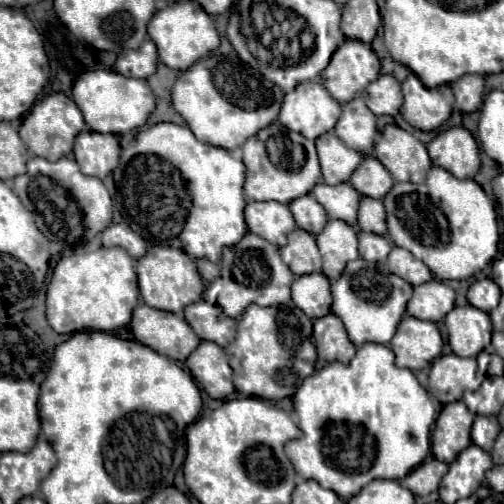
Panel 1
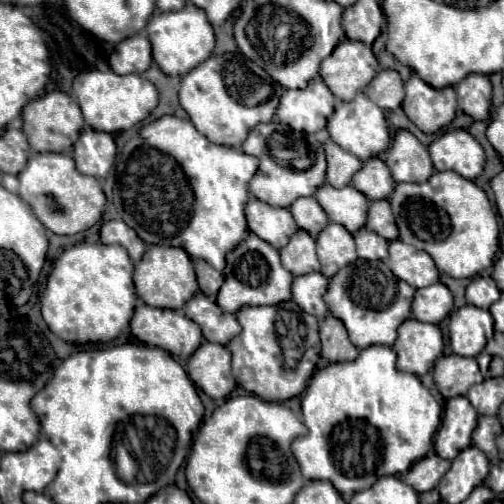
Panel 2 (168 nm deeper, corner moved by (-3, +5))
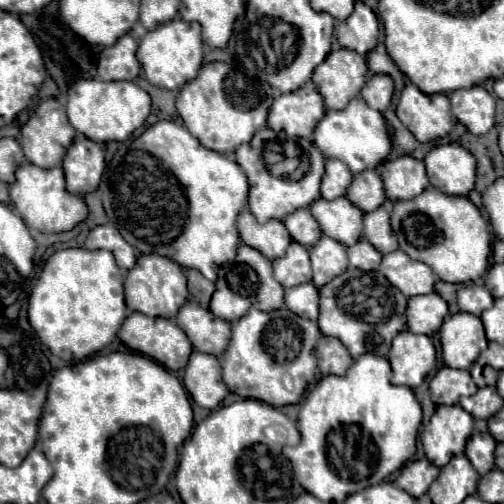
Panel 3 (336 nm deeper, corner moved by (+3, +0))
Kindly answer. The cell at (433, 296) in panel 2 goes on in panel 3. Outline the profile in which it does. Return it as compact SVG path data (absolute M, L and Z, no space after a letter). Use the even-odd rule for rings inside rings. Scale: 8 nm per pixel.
M436 292L414 296L407 303L407 328L414 334L432 336L440 330L446 314L448 314L448 304Z

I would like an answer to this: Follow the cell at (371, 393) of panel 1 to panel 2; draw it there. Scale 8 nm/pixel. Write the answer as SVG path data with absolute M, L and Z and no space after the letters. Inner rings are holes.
M370 345L366 349L360 351L360 355L356 357L356 361L352 363L330 363L328 367L322 367L314 373L314 377L310 379L304 395L302 395L302 415L304 415L304 425L308 427L308 433L302 435L302 437L296 437L292 441L292 453L298 461L300 469L302 469L302 475L308 481L330 481L338 491L340 495L348 501L356 491L362 491L362 489L368 489L376 477L382 477L382 475L400 475L400 473L406 473L406 469L410 469L410 465L418 459L422 459L428 449L432 447L432 439L434 439L434 433L440 425L440 405L438 401L432 397L432 393L422 385L422 381L418 377L414 377L414 373L402 373L396 369L396 353L392 351L392 347L388 345Z

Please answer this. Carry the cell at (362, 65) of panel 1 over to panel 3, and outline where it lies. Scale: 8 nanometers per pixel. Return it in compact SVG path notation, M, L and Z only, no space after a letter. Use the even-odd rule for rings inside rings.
M346 48L330 52L312 74L312 82L330 110L344 110L344 106L360 94L366 78L366 58Z

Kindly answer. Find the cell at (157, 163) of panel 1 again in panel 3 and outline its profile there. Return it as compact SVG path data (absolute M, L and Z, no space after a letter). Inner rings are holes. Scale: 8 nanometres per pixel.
M156 122L138 136L128 150L120 150L108 168L110 200L104 204L108 220L120 230L122 238L142 254L160 254L172 258L182 268L200 270L210 282L216 282L216 270L236 258L240 244L236 218L248 200L248 180L242 168L228 156L204 148L178 122Z

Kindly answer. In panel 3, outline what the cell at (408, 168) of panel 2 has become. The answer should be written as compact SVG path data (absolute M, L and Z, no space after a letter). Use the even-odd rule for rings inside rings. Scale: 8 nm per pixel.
M400 156L396 160L384 162L380 176L384 180L384 190L390 202L412 200L428 186L424 162L412 156Z

